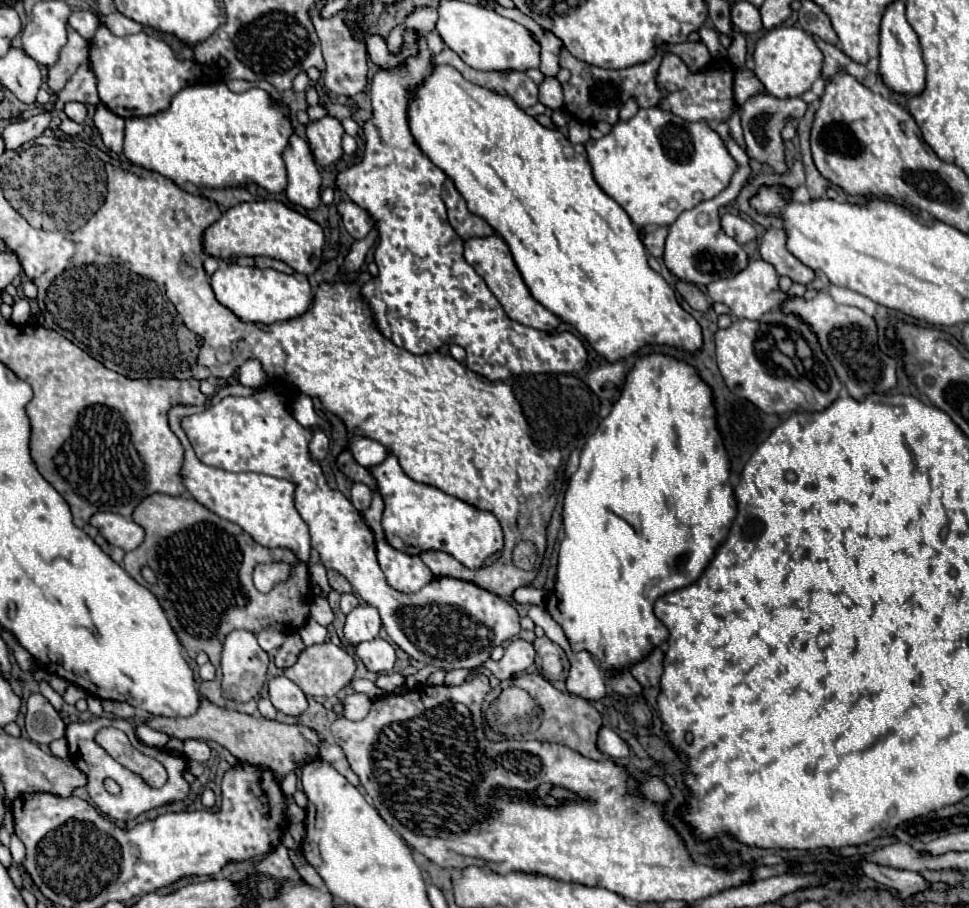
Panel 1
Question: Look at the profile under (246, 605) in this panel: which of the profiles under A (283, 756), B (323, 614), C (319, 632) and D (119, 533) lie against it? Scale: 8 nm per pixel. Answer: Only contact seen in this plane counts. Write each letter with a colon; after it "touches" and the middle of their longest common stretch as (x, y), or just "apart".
A: touches (226, 706)
B: touches (310, 605)
C: touches (302, 624)
D: touches (144, 534)

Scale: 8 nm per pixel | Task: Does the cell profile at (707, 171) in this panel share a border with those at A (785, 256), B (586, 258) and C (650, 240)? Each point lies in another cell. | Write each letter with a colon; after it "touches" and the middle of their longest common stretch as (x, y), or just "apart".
A: apart
B: touches (607, 193)
C: touches (657, 226)

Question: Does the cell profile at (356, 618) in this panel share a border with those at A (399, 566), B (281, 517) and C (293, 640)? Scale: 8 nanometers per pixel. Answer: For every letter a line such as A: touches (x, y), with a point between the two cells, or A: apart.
A: apart
B: apart
C: apart

